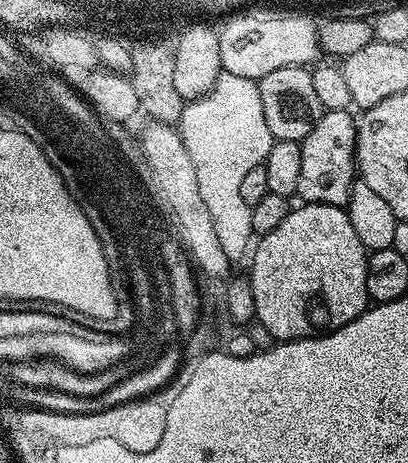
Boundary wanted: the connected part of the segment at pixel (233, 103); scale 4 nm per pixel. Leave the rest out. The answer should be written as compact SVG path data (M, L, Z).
M221 72L220 78L209 93L199 99L189 100L185 104L178 128L182 143L186 143L186 152L194 163L194 171L198 171L198 187L202 191L202 199L206 199L210 219L214 219L214 231L218 231L222 251L226 251L229 259L236 259L244 252L247 254L253 244L254 234L250 223L252 210L246 203L242 203L242 179L251 168L263 165L266 155L270 155L270 147L274 140L270 135L270 127L266 127L266 115L262 115L259 84L242 75Z

